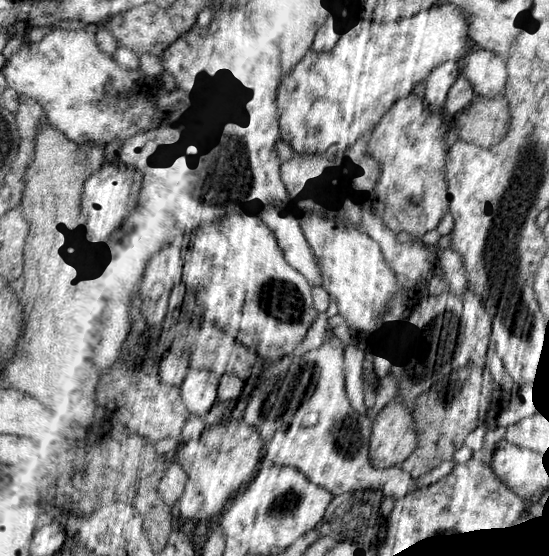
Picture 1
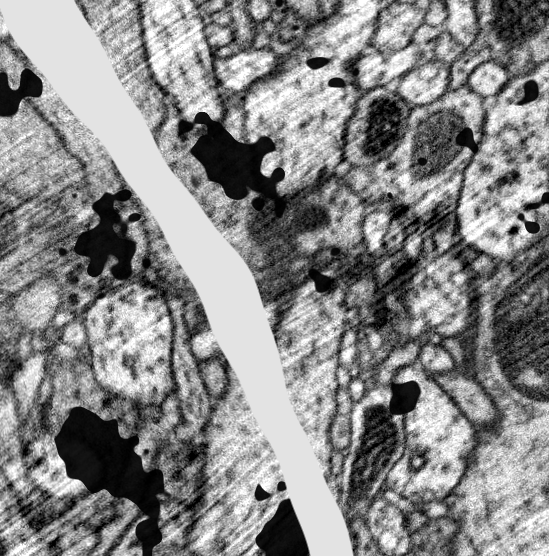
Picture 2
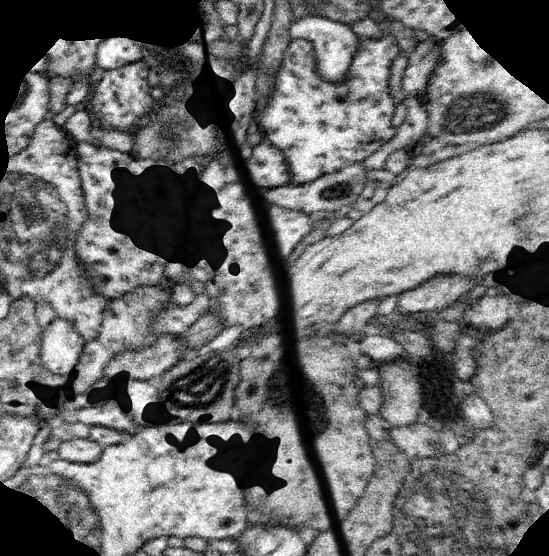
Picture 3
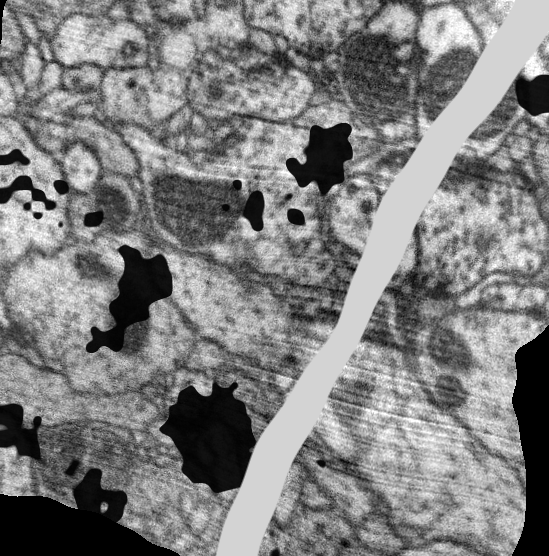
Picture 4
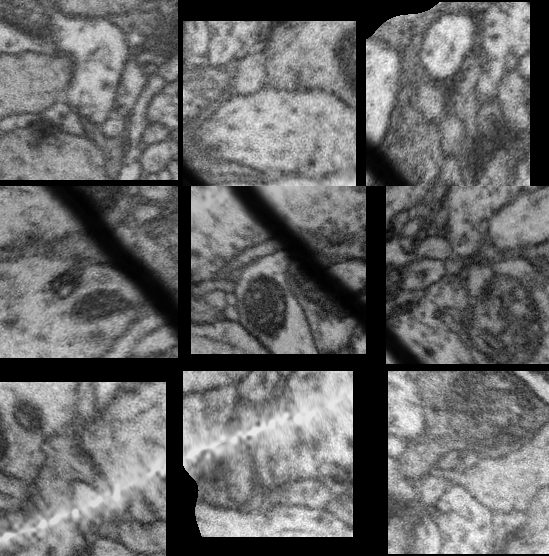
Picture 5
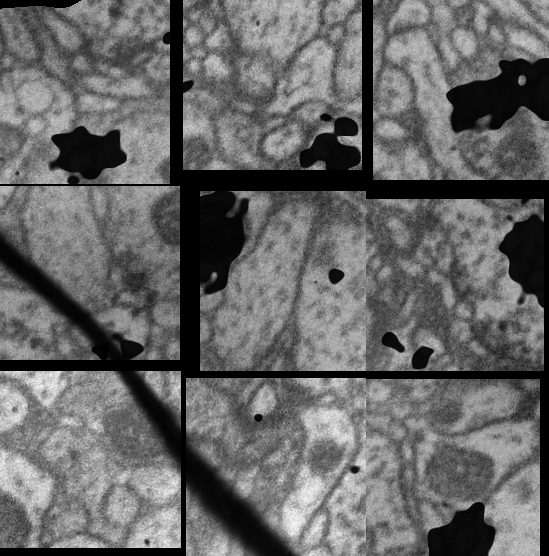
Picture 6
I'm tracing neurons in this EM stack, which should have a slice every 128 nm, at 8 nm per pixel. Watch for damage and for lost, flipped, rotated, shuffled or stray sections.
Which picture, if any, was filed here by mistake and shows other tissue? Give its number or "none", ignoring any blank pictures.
1

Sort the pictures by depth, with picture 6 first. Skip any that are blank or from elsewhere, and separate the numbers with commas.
6, 5, 4, 3, 2

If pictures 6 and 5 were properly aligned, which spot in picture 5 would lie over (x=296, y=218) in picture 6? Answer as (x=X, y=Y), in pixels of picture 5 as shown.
(x=28, y=498)

